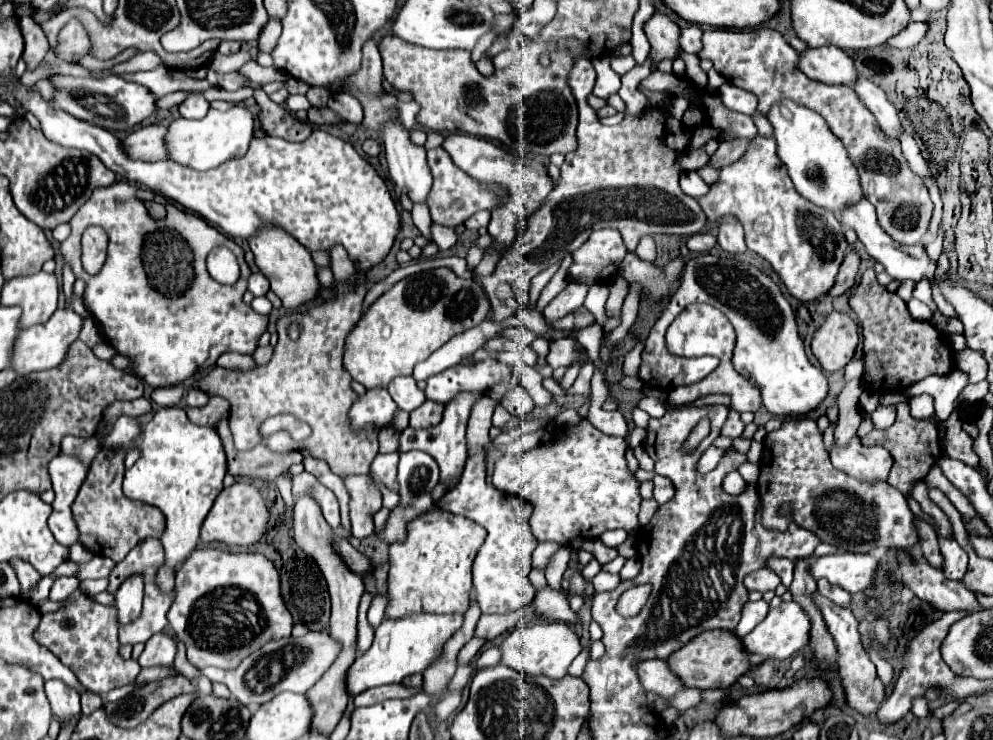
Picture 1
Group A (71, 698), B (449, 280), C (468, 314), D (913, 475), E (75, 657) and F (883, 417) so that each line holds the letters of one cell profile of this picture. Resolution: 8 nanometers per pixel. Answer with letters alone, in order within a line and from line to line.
A
B C
D
E
F

